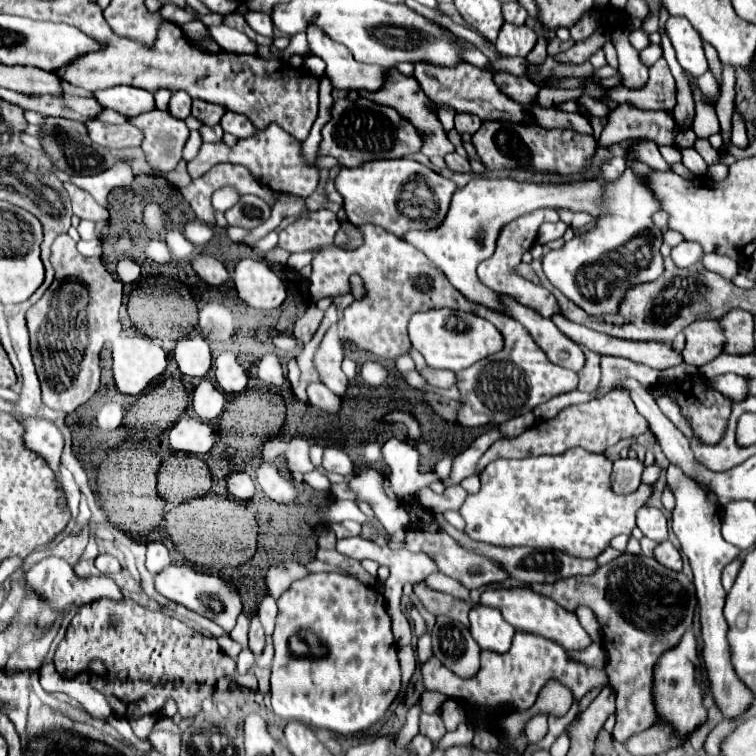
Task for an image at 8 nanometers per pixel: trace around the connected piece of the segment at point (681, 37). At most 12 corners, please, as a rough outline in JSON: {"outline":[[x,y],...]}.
{"outline":[[684,17],[666,33],[678,63],[694,81],[708,71],[700,33]]}

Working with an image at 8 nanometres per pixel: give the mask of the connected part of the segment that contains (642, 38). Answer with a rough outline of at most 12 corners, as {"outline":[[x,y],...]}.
{"outline":[[644,29],[630,33],[630,43],[638,51],[650,45]]}

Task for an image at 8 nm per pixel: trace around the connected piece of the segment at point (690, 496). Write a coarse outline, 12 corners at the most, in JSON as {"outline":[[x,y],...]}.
{"outline":[[676,465],[672,531],[690,559],[702,657],[716,705],[740,717],[740,683],[722,615],[722,569],[742,551],[722,539],[722,513]]}

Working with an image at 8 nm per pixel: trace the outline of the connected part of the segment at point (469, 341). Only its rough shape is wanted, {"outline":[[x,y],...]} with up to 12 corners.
{"outline":[[448,307],[414,313],[408,335],[430,367],[462,371],[500,351],[500,331]]}

